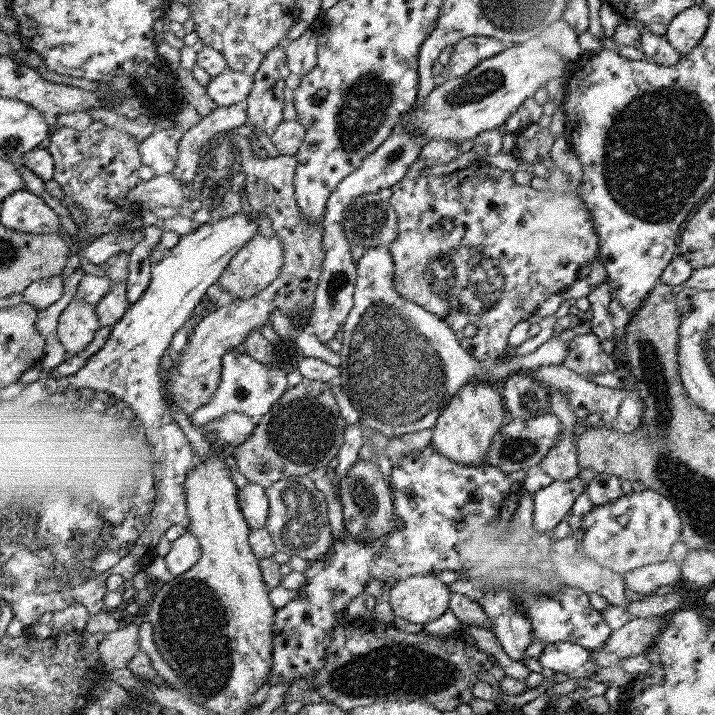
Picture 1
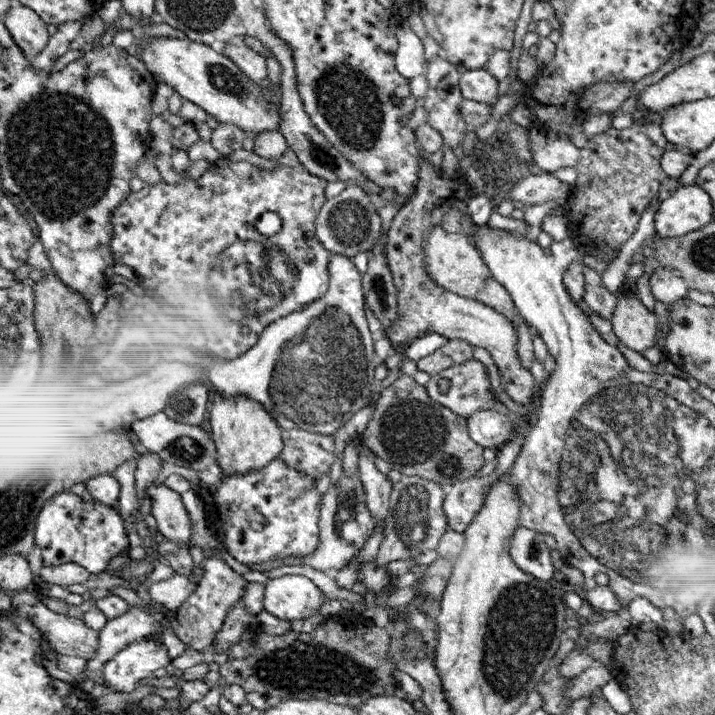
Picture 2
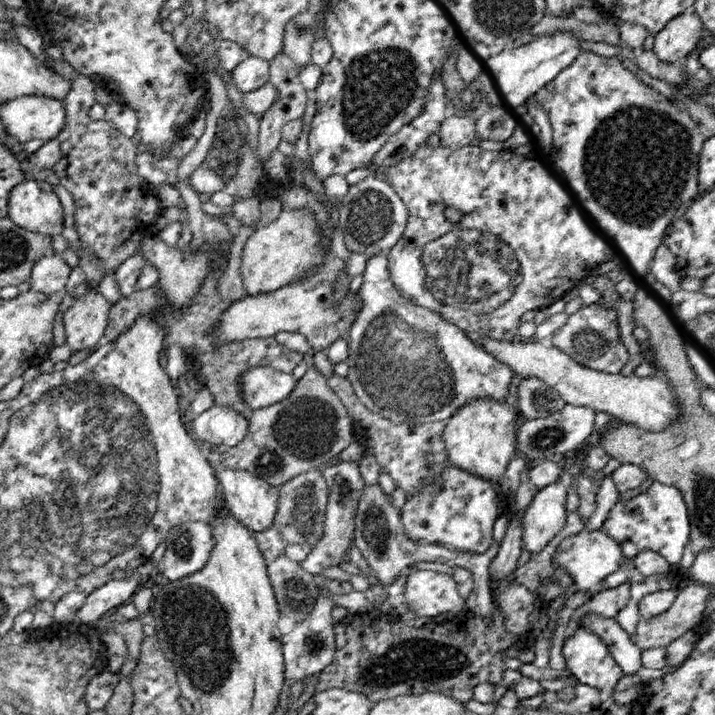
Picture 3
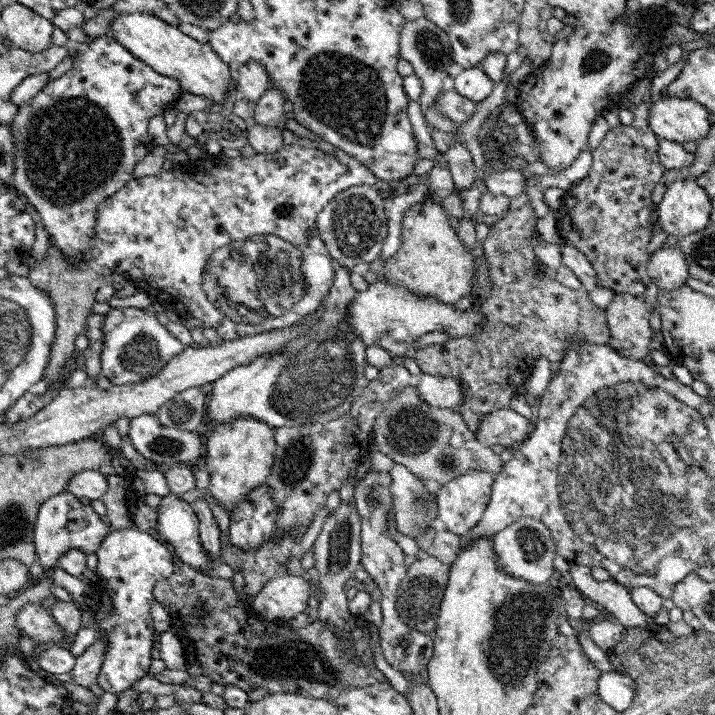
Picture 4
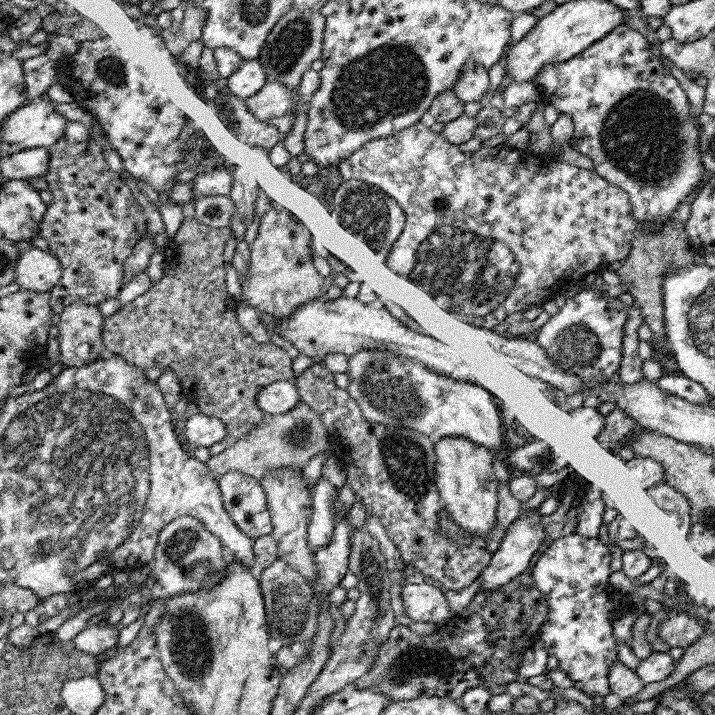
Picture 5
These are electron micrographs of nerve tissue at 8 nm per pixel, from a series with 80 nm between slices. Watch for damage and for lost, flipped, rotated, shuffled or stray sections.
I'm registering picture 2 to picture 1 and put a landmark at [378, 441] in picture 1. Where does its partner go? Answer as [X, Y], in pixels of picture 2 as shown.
[336, 441]

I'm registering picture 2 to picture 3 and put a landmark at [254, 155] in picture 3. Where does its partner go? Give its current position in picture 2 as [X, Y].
[469, 163]

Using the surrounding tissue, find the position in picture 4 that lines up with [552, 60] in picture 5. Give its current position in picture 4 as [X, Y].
[170, 68]

